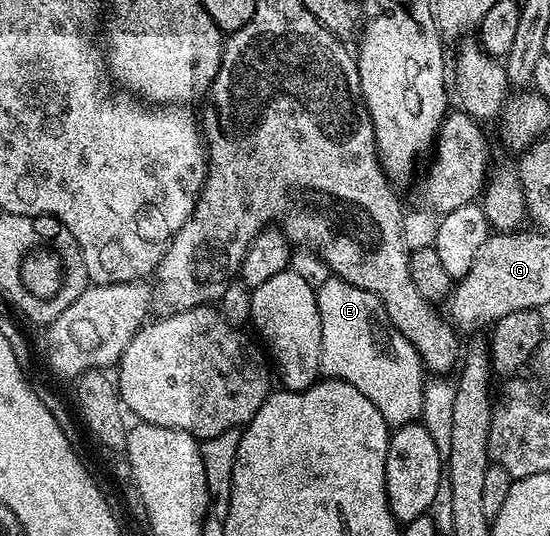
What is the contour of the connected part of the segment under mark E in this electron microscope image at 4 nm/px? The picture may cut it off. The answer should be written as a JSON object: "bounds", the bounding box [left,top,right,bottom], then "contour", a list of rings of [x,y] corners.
{"bounds":[317,277,425,425],"contour":[[[329,277],[317,288],[321,325],[320,365],[324,376],[344,379],[353,389],[365,393],[385,417],[388,425],[414,423],[420,418],[423,405],[425,368],[413,345],[387,322],[383,303],[373,293],[357,289],[344,279]]]}

